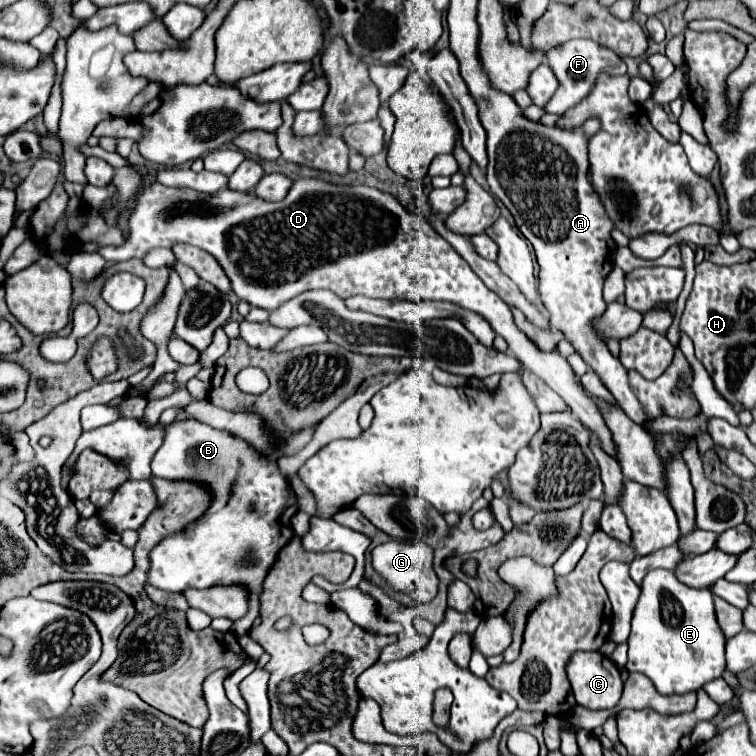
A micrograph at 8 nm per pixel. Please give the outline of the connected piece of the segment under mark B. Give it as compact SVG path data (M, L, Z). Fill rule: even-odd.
M197 420L175 422L167 426L163 446L155 454L155 460L151 462L151 470L155 478L179 478L179 480L199 482L211 492L211 506L205 510L203 516L187 524L183 532L167 536L159 546L153 548L149 584L169 592L183 592L187 588L209 588L215 584L245 582L251 588L251 596L253 596L251 612L247 612L247 618L237 620L231 628L231 632L235 632L235 636L241 638L243 634L249 632L253 620L259 616L259 592L263 588L263 580L269 568L273 566L279 550L293 538L291 518L297 514L299 504L289 480L281 474L277 460L263 456L243 438L227 430L211 428L209 424Z

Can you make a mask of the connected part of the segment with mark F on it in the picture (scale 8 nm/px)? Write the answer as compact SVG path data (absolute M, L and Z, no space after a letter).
M569 40L553 48L551 52L547 52L547 62L551 64L551 70L555 72L555 76L559 78L559 92L555 92L555 96L545 106L549 114L565 114L569 108L577 106L587 96L587 92L595 88L601 72L609 76L621 76L627 72L625 62L611 48L605 48L591 40Z

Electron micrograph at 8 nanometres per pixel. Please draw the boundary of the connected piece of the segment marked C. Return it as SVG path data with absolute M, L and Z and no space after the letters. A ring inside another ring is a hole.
M577 652L567 664L567 676L579 706L609 710L617 706L623 682L619 668L601 652Z

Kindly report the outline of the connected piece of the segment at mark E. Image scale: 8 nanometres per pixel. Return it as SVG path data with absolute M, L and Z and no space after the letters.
M651 570L643 584L633 612L629 644L629 672L641 672L661 694L687 694L721 678L727 668L725 642L715 618L713 594L679 582L671 570Z

